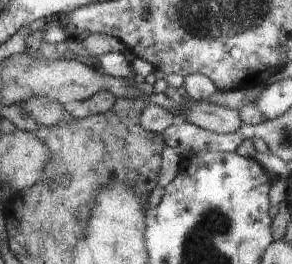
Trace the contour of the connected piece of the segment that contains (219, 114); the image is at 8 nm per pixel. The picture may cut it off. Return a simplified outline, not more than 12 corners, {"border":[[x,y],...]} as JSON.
{"border":[[195,101],[184,110],[187,123],[232,134],[243,126],[236,109]]}

